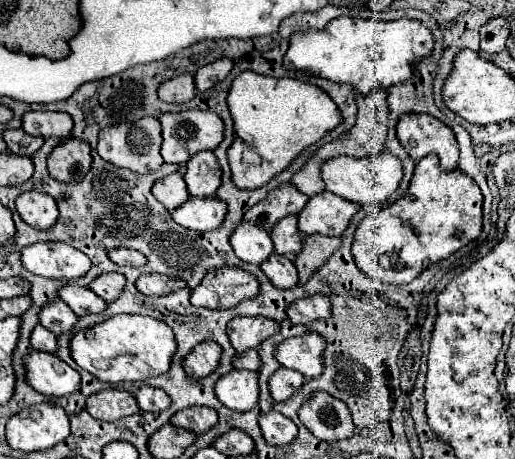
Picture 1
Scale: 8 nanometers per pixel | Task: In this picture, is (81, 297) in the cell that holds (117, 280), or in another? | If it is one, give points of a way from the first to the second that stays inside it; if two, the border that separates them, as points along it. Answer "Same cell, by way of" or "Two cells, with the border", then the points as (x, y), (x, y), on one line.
Two cells, with the border (88, 288), (90, 288), (92, 292), (98, 294), (100, 298), (103, 298), (107, 302), (107, 304)

